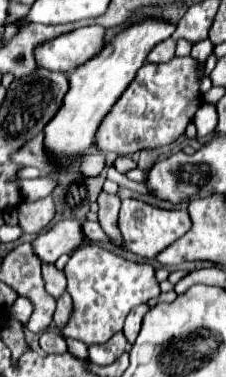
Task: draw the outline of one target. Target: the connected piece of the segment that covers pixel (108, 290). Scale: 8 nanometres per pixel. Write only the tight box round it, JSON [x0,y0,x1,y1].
[60,245,160,345]

